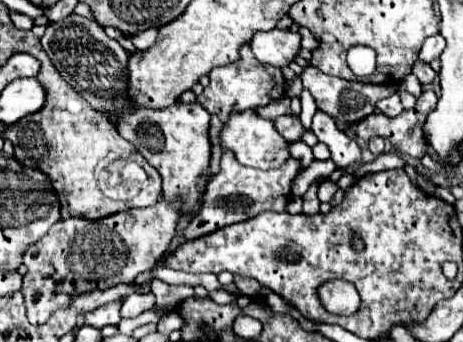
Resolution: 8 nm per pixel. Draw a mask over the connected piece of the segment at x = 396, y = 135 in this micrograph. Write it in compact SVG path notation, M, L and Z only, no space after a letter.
M423 92L417 98L415 108L403 110L395 118L387 118L385 114L379 114L379 110L375 110L375 114L369 114L367 118L363 118L363 122L353 122L347 130L349 130L349 134L355 134L359 140L365 140L365 142L371 140L373 136L383 136L385 140L389 140L393 144L393 148L397 152L403 152L405 156L411 156L411 158L421 158L427 152L431 154L431 148L423 142L423 122L425 122L425 116L435 108L435 102L437 102L437 96L433 92Z

